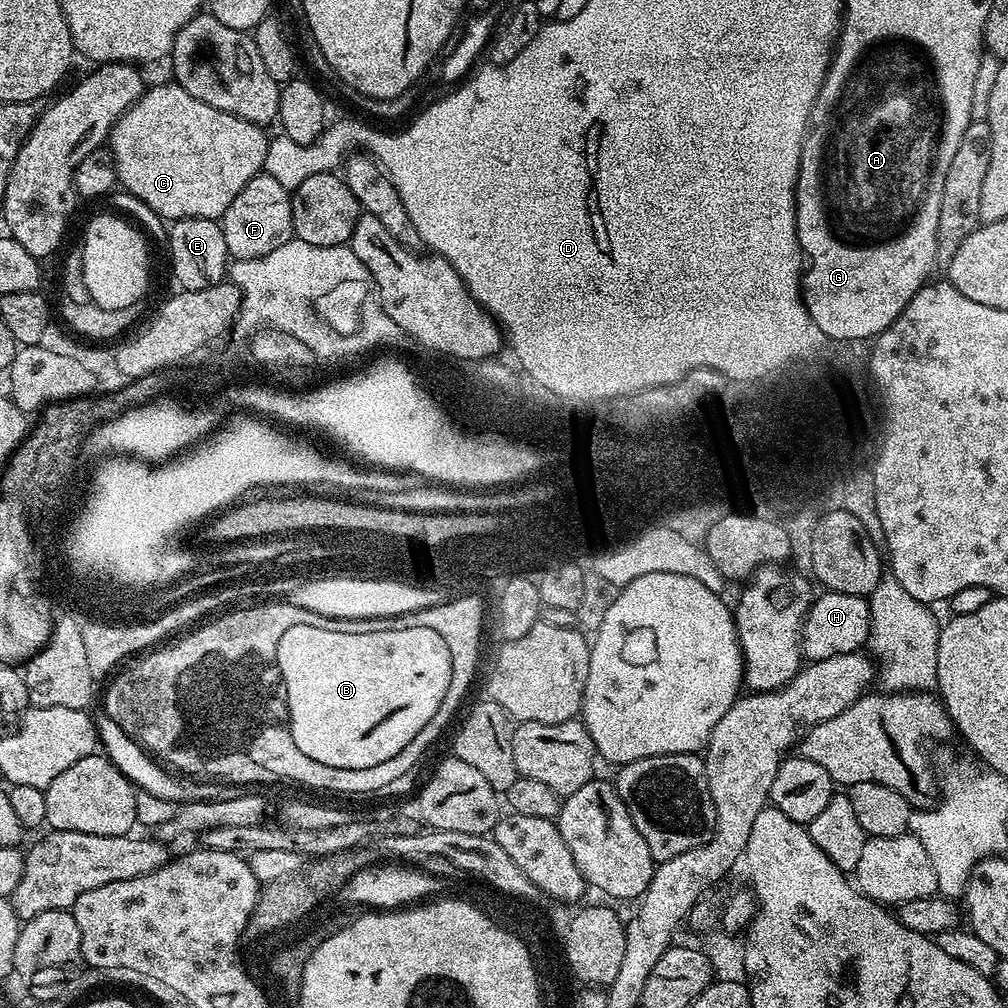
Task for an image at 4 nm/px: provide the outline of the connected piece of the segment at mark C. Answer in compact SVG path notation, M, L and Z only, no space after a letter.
M169 82L169 84L156 84L149 87L143 95L139 97L124 112L122 118L116 120L116 124L112 127L110 137L110 155L116 163L116 178L119 187L125 192L129 192L134 198L138 198L146 206L150 206L150 210L154 210L160 215L161 220L165 222L175 222L185 220L185 218L206 218L207 220L216 220L222 217L227 207L234 202L239 192L243 190L248 182L256 175L264 172L264 163L266 162L266 150L268 149L269 133L261 125L254 122L246 122L242 118L238 118L234 114L226 114L226 110L218 110L214 106L210 106L206 102L202 102L198 98L194 98L194 94L187 92L182 85Z

